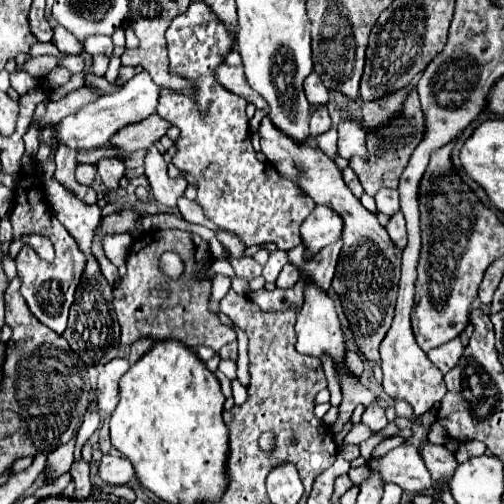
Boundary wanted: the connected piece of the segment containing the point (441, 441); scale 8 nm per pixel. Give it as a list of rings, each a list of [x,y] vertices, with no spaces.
[[[439,421],[434,422],[430,426],[430,431],[427,437],[431,443],[437,445],[445,445],[448,440],[448,434]]]

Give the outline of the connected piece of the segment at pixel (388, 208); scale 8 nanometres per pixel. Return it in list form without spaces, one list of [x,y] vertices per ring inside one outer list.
[[[380,189],[376,193],[376,205],[378,205],[380,213],[394,215],[400,209],[400,205],[398,205],[398,189]]]

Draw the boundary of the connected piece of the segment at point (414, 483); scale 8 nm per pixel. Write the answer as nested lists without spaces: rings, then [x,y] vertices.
[[[404,443],[380,459],[368,461],[370,469],[376,469],[386,483],[396,483],[410,493],[426,493],[434,487],[432,477],[422,463],[418,449],[410,443]]]

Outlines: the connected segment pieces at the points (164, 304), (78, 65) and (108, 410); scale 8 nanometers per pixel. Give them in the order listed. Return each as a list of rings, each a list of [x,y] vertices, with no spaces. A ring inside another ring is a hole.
[[[156,229],[138,237],[126,259],[128,273],[124,275],[120,287],[114,289],[114,311],[122,327],[122,345],[130,345],[142,337],[154,339],[180,339],[188,347],[208,345],[220,351],[226,343],[236,341],[236,333],[222,325],[218,315],[208,311],[208,297],[212,279],[196,281],[194,275],[208,269],[212,263],[212,253],[208,243],[180,229]],[[166,251],[174,251],[184,261],[184,273],[178,279],[170,279],[160,271],[160,257]]]
[[[80,55],[68,56],[62,60],[60,65],[69,69],[72,74],[75,74],[75,73],[83,71],[84,60]]]
[[[116,357],[110,363],[104,365],[102,373],[98,375],[98,389],[96,389],[96,399],[98,399],[98,412],[104,421],[111,417],[120,401],[120,379],[122,375],[130,369],[128,359]]]

